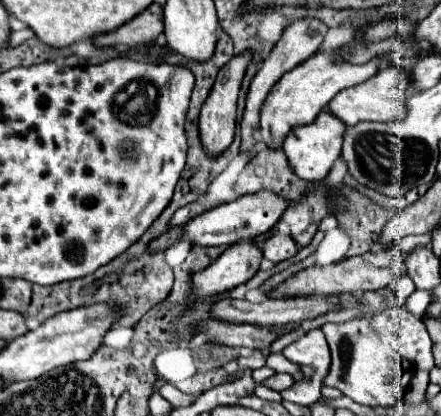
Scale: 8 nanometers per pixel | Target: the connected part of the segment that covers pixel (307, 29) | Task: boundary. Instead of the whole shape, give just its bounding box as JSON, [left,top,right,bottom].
[241,17,329,155]

